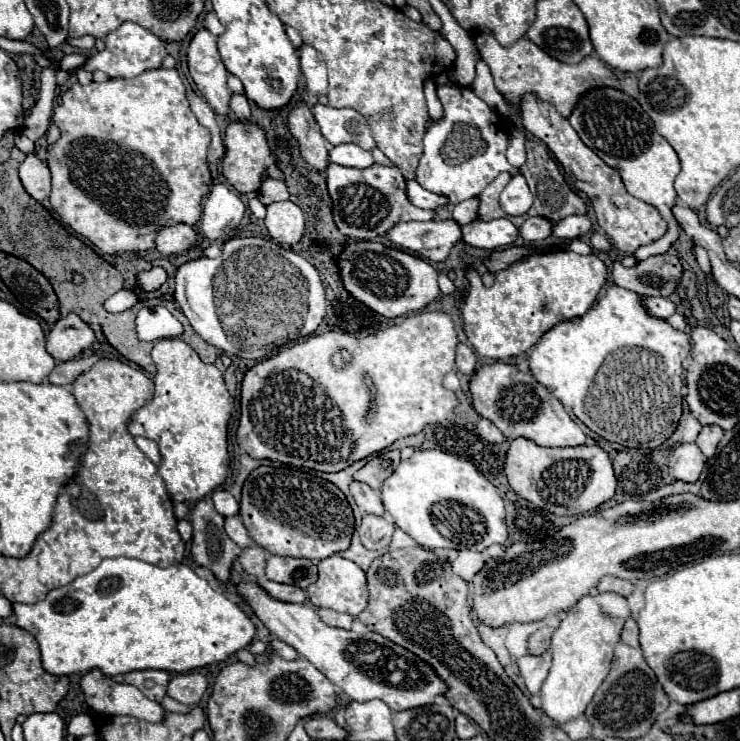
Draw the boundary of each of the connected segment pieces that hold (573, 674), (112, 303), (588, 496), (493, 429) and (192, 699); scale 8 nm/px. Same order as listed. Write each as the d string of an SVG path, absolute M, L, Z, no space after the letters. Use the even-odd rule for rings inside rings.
M600 593L594 597L586 595L568 611L568 617L552 635L552 669L540 691L540 711L546 717L558 725L564 725L584 713L596 689L610 671L614 647L620 641L620 631L628 617L628 601L616 593Z
M120 289L104 303L104 307L106 307L106 311L120 313L120 311L132 309L136 303L140 303L140 295L134 289Z
M520 437L510 443L504 471L510 487L520 497L554 515L592 513L600 505L610 501L616 491L612 461L608 453L598 445L546 449L546 447L538 447L530 439Z
M480 419L476 429L478 429L480 437L484 437L488 443L502 443L504 441L504 435L500 433L500 429L492 421L488 421L488 419Z
M184 673L184 675L174 675L172 681L168 683L168 697L174 697L176 701L184 703L184 705L196 705L204 691L208 687L208 681L202 673Z

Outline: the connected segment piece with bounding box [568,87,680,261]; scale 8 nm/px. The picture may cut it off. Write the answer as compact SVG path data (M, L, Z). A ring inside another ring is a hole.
M602 87L588 91L578 103L578 107L572 111L568 121L592 151L620 173L628 193L656 207L668 223L668 233L660 241L640 247L634 257L638 261L644 261L652 255L666 253L676 243L680 233L680 225L672 217L672 207L676 205L678 197L674 191L674 179L680 173L680 161L672 145L656 133L650 115L638 105L636 99L626 95L624 91Z

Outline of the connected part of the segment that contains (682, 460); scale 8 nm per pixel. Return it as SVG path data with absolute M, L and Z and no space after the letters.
M690 443L690 445L676 447L676 451L670 455L668 469L674 479L686 481L686 483L696 483L704 469L704 463L706 463L706 457L698 449L698 445Z

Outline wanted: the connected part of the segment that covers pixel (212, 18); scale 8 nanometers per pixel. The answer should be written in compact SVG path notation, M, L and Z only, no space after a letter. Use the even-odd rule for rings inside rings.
M208 11L206 17L204 17L204 21L206 21L206 29L210 33L214 33L214 35L222 35L224 33L224 25L216 19L216 13L214 11Z

